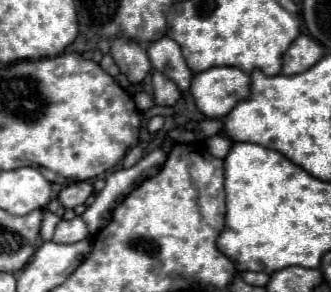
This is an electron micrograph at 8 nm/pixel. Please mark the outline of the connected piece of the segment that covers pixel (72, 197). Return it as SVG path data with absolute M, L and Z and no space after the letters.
M80 181L80 183L70 183L66 185L60 193L58 193L58 201L60 205L64 205L66 209L74 209L76 205L86 203L86 199L92 193L92 185L88 181Z

